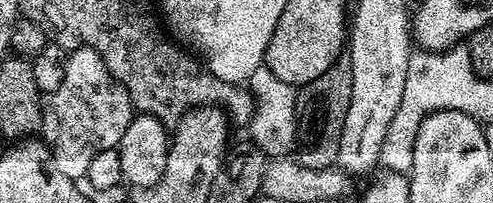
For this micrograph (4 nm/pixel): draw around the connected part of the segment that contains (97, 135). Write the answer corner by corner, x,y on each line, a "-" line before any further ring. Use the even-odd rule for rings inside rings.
86,47
70,50
65,79
57,91
46,94
41,105
41,140
53,155
57,171
69,175
71,181
86,177
89,163
101,151
116,148
125,135
133,116
131,97
123,84
105,67
105,59
97,51

